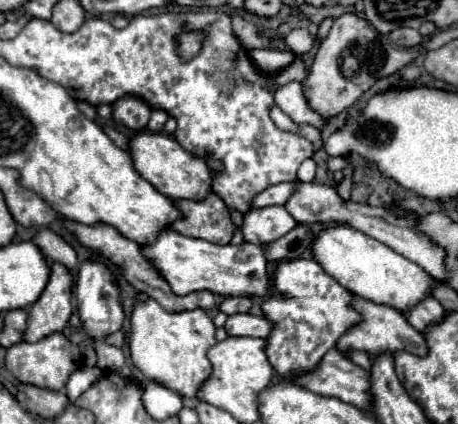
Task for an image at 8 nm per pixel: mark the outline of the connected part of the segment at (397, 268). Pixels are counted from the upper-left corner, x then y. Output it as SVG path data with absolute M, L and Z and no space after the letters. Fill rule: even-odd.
M349 225L321 231L317 241L313 243L313 257L333 279L337 279L345 289L349 289L357 297L363 297L379 305L389 305L403 313L419 305L423 299L431 297L437 285L435 279L417 263L401 257L385 243L367 237Z

